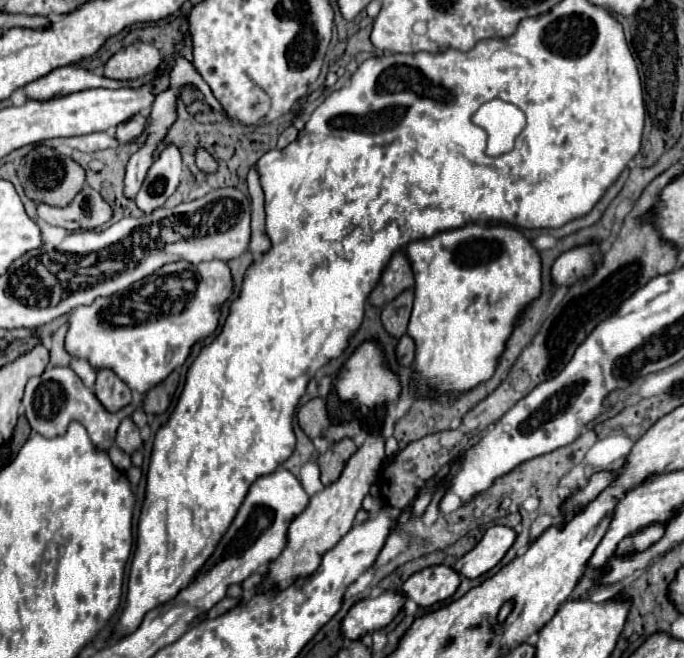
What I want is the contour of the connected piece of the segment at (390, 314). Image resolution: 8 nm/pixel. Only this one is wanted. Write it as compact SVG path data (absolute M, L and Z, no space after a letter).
M407 289L399 297L395 297L389 305L383 307L383 311L381 311L381 323L383 323L385 331L391 337L399 339L401 335L405 335L407 323L409 323L411 305L413 305L413 289Z

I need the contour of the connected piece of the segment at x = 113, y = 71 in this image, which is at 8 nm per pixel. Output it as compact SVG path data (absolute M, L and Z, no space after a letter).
M133 43L125 49L119 49L103 69L103 75L109 79L131 81L143 75L153 73L161 63L161 53L153 43Z

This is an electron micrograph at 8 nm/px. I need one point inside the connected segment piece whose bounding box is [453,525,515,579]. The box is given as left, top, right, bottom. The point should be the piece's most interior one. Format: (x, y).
(489, 551)

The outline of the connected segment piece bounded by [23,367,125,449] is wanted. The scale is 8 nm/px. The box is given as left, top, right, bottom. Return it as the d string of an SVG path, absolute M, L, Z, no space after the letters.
M69 367L45 369L43 375L31 377L25 387L23 407L25 407L25 417L31 425L31 429L37 431L39 435L43 435L43 437L63 435L71 421L79 421L87 429L91 441L99 449L107 449L113 443L117 425L121 423L121 417L125 417L123 411L121 413L105 413L105 409L101 409L101 405L97 405L97 397L93 397L93 391L87 389L81 383L81 379L75 375L75 371Z

